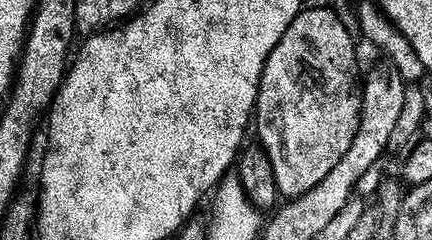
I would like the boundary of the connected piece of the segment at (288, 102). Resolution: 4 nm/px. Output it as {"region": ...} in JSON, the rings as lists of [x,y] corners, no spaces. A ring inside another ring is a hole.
{"region":[[[260,77],[259,99],[255,102],[253,116],[259,128],[258,140],[272,161],[276,187],[284,198],[303,196],[337,167],[359,129],[360,100],[361,89],[357,77]]]}

